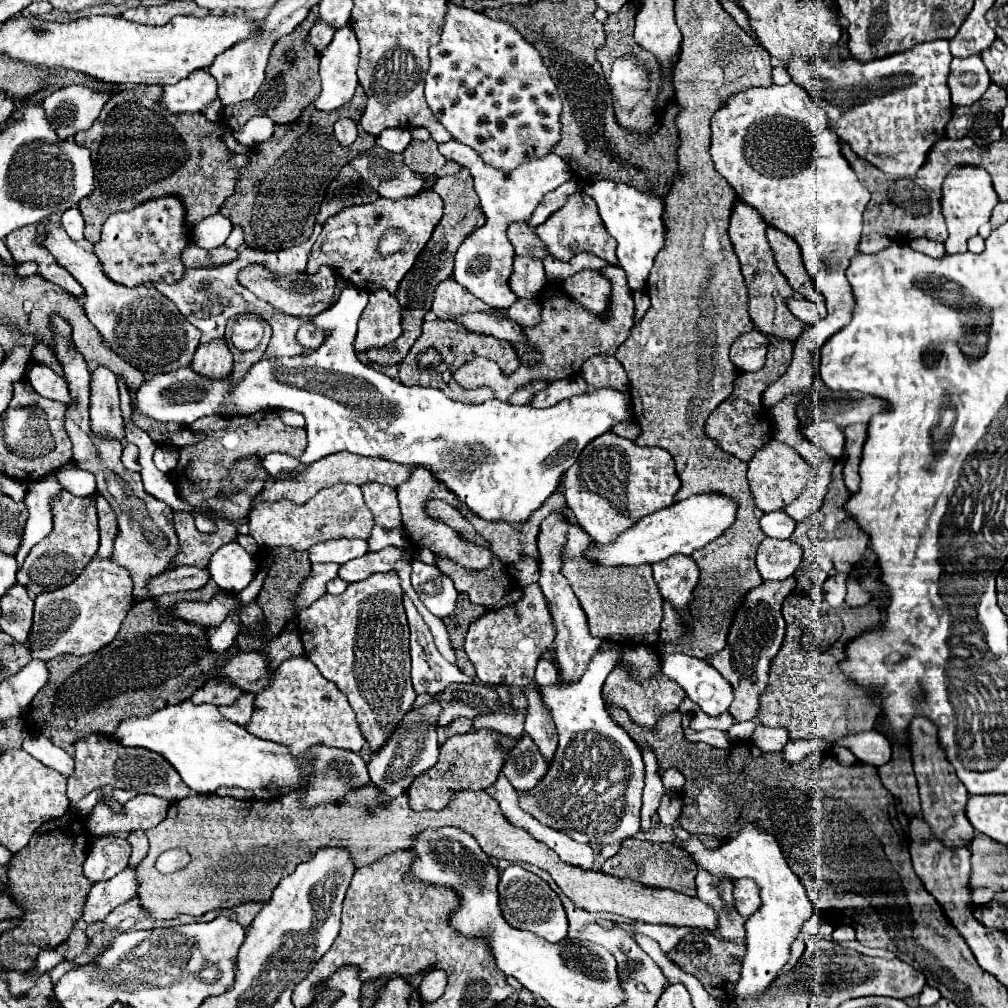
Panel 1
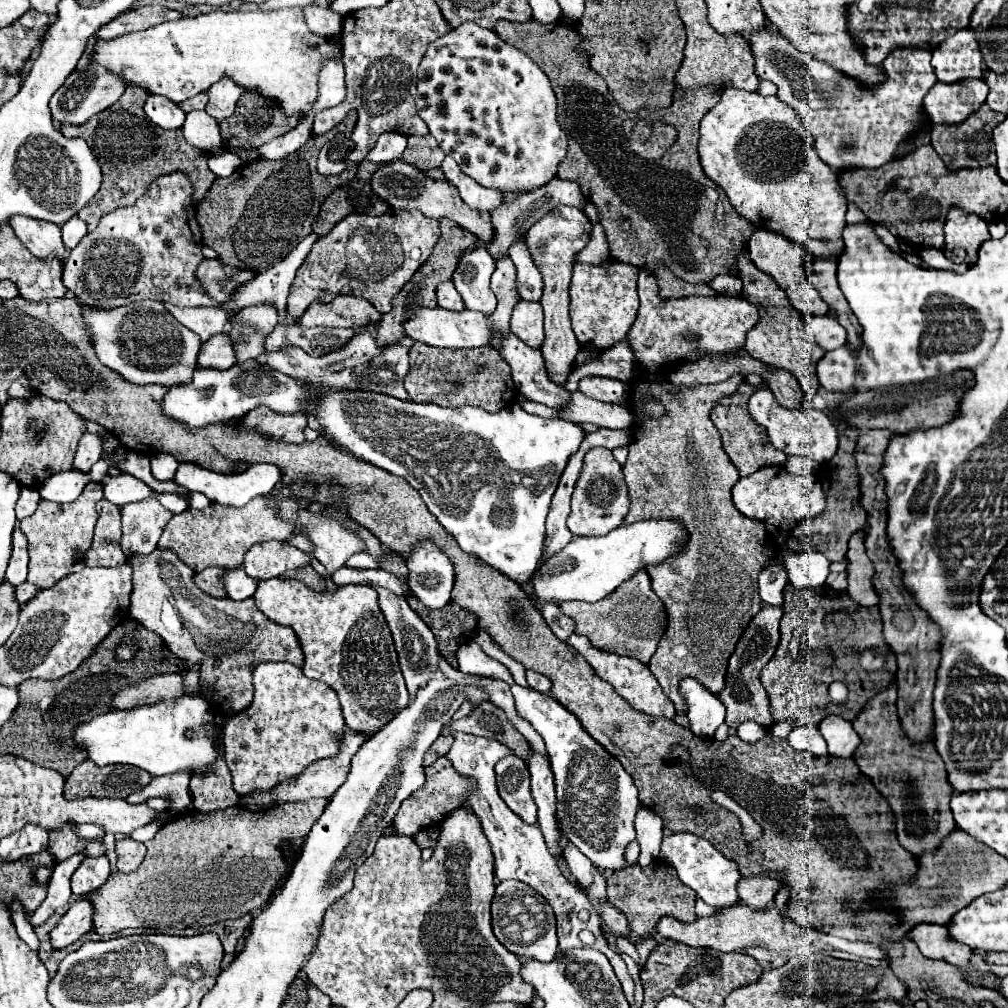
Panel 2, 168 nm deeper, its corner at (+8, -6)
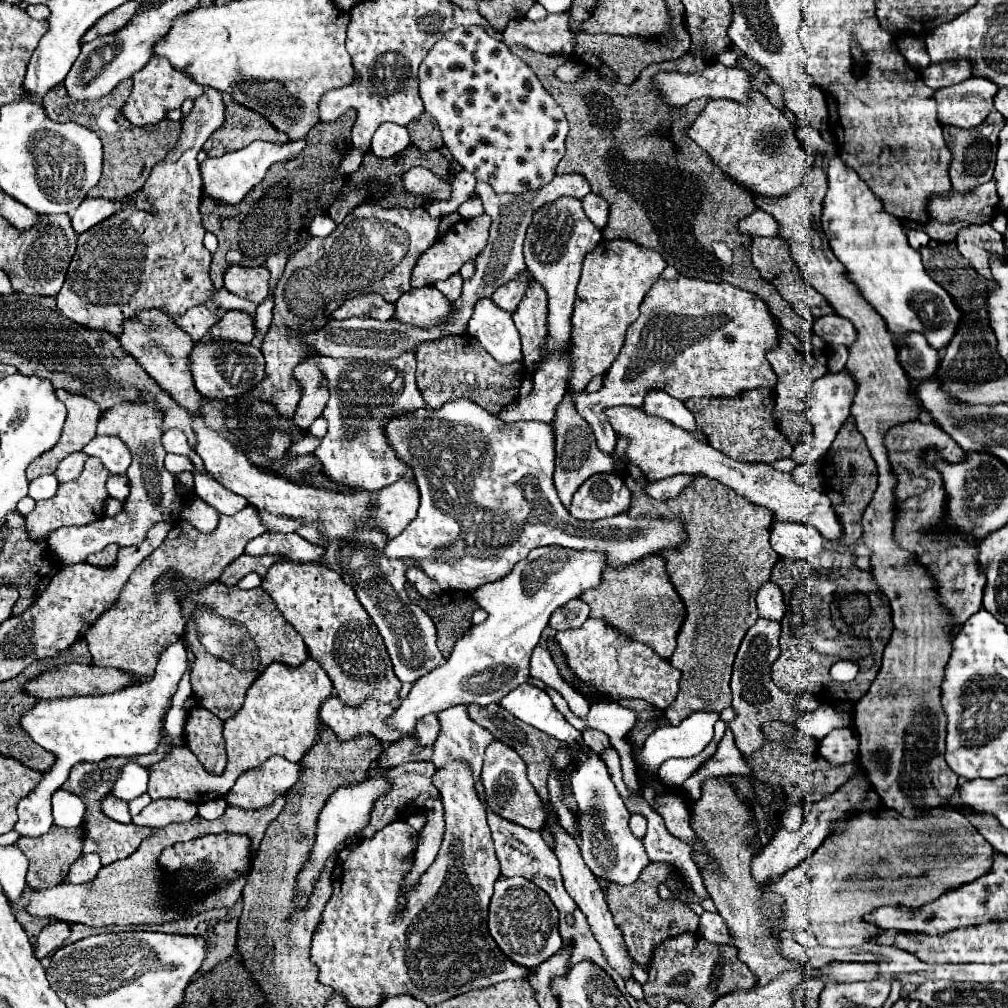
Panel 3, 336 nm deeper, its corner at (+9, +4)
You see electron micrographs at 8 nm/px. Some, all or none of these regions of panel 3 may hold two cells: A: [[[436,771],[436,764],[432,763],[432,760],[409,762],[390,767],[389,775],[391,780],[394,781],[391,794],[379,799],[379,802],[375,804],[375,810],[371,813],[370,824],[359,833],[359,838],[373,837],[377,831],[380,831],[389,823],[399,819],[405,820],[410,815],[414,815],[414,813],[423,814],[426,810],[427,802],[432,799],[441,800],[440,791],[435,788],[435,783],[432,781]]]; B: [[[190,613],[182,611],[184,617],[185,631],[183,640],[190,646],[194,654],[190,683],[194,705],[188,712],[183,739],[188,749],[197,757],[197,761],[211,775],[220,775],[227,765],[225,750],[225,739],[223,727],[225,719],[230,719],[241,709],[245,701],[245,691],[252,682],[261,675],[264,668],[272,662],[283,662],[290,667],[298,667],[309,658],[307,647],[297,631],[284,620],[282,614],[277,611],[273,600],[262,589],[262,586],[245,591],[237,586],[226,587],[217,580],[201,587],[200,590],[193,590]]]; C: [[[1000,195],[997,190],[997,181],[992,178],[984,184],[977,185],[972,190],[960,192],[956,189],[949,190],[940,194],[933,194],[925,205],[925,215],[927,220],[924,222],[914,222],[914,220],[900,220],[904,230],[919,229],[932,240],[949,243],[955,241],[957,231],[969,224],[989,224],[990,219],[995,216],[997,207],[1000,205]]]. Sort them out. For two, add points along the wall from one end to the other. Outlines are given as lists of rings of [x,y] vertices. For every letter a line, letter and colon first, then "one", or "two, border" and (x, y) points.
A: one
B: two, border (194, 703), (205, 706), (223, 721)
C: one

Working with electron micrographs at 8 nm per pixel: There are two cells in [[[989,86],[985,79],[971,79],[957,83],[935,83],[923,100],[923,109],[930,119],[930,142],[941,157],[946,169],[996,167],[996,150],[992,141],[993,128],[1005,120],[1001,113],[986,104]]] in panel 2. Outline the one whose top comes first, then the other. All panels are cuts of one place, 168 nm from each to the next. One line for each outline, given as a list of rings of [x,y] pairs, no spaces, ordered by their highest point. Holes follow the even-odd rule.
[[[985,79],[957,83],[935,83],[923,100],[923,109],[931,124],[960,125],[980,106],[986,104],[989,86]]]
[[[983,104],[966,121],[960,122],[960,125],[931,124],[930,142],[937,155],[941,157],[945,168],[950,171],[996,167],[996,150],[992,141],[993,128],[1004,120],[1004,115],[996,113],[987,104]]]

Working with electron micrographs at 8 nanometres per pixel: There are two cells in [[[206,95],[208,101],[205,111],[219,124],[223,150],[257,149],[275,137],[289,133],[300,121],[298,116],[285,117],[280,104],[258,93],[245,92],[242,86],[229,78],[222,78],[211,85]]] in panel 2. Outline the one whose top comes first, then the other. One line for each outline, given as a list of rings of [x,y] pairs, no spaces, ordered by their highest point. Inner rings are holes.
[[[222,78],[206,91],[208,101],[205,111],[213,119],[216,119],[218,124],[221,124],[224,119],[233,115],[237,100],[240,100],[241,95],[244,94],[246,92],[242,89],[242,86],[235,84],[229,78]]]
[[[246,92],[237,100],[233,115],[219,124],[223,150],[257,149],[281,134],[289,133],[298,125],[298,116],[285,117],[280,104],[266,99],[258,93]]]

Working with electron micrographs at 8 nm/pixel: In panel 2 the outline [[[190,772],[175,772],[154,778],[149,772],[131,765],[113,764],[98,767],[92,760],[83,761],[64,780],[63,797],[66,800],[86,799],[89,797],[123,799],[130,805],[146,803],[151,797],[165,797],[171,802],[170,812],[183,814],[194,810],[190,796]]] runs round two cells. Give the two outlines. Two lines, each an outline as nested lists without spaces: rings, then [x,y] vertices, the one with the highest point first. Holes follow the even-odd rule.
[[[92,760],[83,761],[64,780],[66,800],[89,797],[125,799],[152,781],[153,776],[131,765],[113,764],[98,767]]]
[[[175,772],[159,778],[152,778],[149,784],[130,793],[124,800],[130,805],[146,803],[151,797],[165,797],[171,802],[170,812],[183,814],[194,810],[192,796],[190,796],[191,774],[190,772]]]

